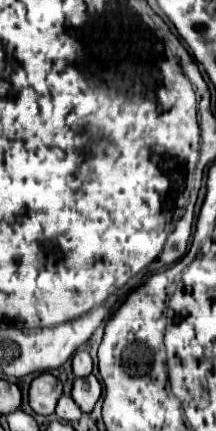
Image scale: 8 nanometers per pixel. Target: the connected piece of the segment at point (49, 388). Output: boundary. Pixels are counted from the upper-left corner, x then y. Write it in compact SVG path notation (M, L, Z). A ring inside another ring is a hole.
M40 373L34 377L30 391L28 391L28 401L30 407L40 413L40 415L52 415L56 409L56 403L62 395L62 383L58 377L52 373Z

